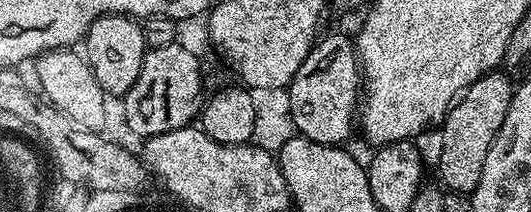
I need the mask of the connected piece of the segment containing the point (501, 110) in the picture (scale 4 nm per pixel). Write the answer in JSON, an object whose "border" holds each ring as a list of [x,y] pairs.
{"border":[[[504,72],[488,73],[466,89],[449,110],[439,129],[441,154],[437,157],[440,184],[448,192],[472,195],[475,187],[479,187],[479,175],[483,175],[487,151],[491,151],[491,143],[495,135],[499,135],[499,127],[503,127],[503,119],[507,119],[507,107],[511,107],[514,88],[514,82]]]}

